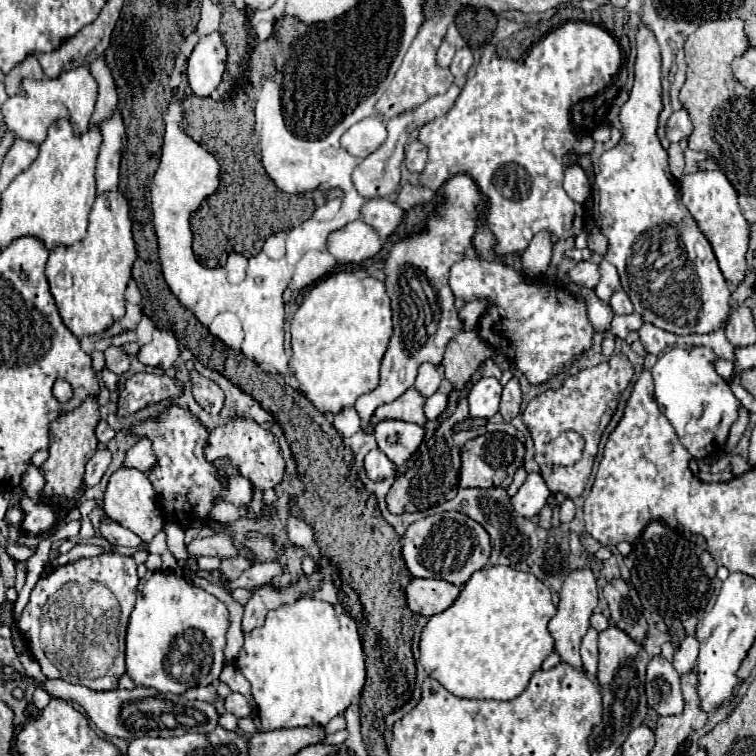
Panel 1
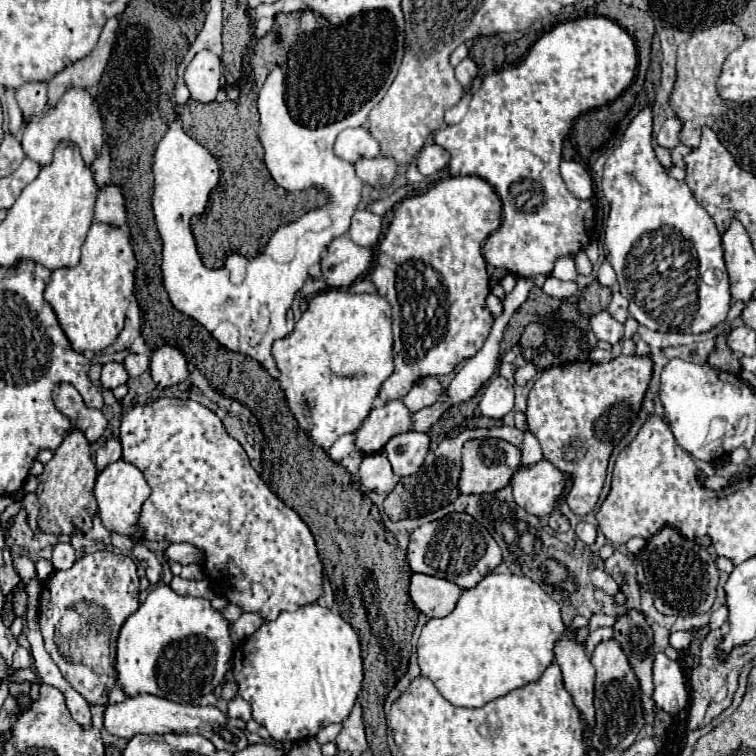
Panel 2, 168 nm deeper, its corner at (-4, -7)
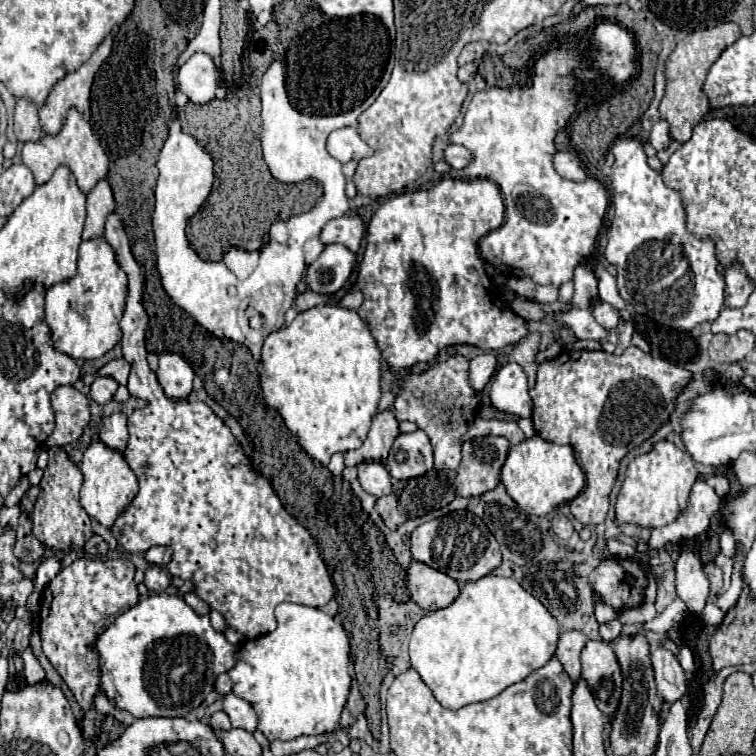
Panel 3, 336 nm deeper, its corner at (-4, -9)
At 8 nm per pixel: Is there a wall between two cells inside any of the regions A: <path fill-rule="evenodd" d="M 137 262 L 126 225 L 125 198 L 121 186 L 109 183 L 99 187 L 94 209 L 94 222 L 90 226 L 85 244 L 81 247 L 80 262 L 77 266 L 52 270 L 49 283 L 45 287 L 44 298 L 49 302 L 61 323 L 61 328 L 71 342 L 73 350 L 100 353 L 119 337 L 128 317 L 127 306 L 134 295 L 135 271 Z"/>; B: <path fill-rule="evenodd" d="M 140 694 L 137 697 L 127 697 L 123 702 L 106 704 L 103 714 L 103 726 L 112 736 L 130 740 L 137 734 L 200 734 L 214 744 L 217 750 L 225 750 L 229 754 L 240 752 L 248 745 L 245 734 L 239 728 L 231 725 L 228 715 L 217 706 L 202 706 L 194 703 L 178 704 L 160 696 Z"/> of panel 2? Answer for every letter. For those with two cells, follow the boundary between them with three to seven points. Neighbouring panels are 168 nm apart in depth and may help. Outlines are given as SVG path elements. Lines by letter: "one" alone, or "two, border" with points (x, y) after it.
A: two, border (94, 221), (103, 221), (112, 225), (126, 227)
B: one

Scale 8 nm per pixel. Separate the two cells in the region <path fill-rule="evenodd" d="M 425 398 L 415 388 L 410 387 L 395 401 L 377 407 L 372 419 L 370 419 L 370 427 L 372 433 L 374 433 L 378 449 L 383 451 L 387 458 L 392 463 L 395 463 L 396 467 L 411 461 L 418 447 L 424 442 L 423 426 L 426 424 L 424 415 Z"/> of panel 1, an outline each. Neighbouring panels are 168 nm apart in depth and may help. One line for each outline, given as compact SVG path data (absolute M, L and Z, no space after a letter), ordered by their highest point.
M410 387L395 401L377 407L372 419L370 419L371 429L375 428L382 420L392 419L424 426L426 424L424 415L425 398L415 388Z
M382 420L372 429L378 449L383 451L395 466L403 465L424 442L424 428L416 423L401 420Z

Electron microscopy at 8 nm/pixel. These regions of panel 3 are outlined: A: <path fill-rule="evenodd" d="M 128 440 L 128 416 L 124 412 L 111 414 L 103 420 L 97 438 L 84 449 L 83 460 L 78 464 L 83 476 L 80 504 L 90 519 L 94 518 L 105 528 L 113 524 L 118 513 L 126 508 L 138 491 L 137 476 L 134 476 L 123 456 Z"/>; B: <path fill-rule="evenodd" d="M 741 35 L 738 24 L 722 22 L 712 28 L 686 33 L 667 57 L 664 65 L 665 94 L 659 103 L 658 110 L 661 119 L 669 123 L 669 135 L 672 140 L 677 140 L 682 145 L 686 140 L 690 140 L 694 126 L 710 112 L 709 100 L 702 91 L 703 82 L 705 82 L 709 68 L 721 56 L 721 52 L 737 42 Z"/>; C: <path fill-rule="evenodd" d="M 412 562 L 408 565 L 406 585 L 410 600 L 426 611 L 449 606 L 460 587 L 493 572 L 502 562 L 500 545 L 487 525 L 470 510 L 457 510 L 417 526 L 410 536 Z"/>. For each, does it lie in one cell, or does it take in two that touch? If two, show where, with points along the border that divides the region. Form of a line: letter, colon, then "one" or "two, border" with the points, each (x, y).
A: two, border (97, 438), (110, 446), (122, 453)
B: one
C: two, border (412, 561), (420, 560), (444, 571), (460, 586)

